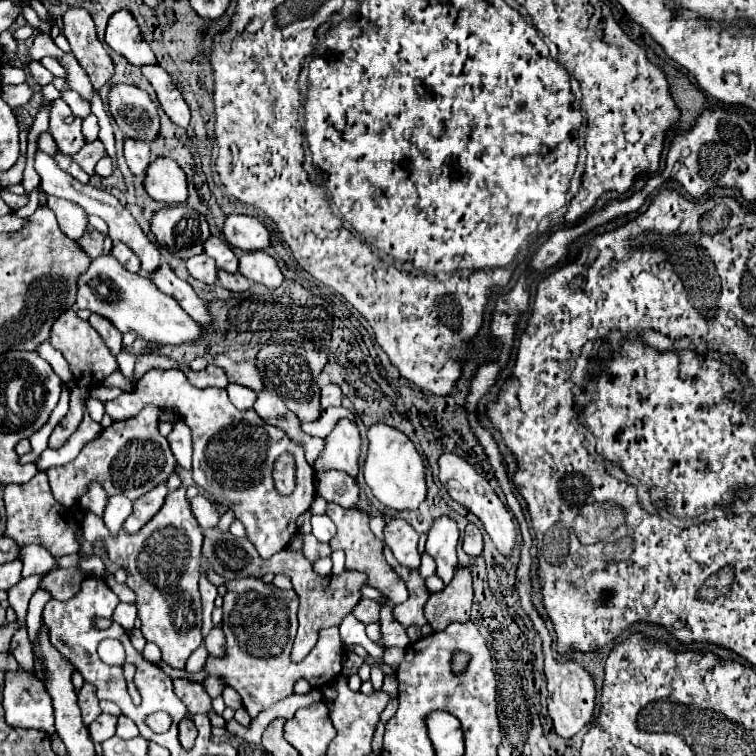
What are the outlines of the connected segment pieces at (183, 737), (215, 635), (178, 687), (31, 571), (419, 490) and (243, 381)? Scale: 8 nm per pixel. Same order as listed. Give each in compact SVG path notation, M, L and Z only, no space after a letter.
M183 719L179 726L179 741L182 743L184 749L192 749L194 747L194 741L198 736L198 731L195 725L190 719Z
M214 627L214 629L210 631L210 635L206 637L206 647L212 649L212 655L214 655L214 657L224 657L224 655L226 655L224 645L226 645L226 637L224 637L222 629Z
M174 679L174 693L182 697L190 713L208 713L212 707L210 697L200 683L194 683L188 679Z
M24 545L20 549L20 558L23 562L22 578L48 574L57 565L57 560L40 545Z
M376 423L368 429L368 457L364 461L364 479L372 489L372 495L386 507L404 511L416 509L426 499L426 479L424 479L424 463L410 439L398 429Z
M218 355L218 357L214 357L214 361L218 361L218 365L222 365L222 369L226 371L230 383L244 385L244 387L248 387L248 389L252 389L256 393L264 391L264 383L262 383L260 373L258 373L258 369L256 369L256 365L252 361L236 363L226 355Z

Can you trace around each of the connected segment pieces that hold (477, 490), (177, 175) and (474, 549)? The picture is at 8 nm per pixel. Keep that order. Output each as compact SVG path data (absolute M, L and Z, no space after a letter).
M442 453L440 459L438 459L438 467L440 467L438 469L438 479L446 485L448 495L482 521L486 533L490 535L490 539L494 541L494 545L498 547L500 553L510 555L514 545L516 545L516 525L514 525L512 515L508 513L508 509L504 507L504 503L498 499L498 495L490 487L490 483L480 473L476 473L476 469L466 459L462 459L456 453Z
M158 157L150 163L150 169L146 171L146 183L144 183L148 195L156 201L164 203L184 203L188 199L188 185L186 185L186 173L180 169L180 165L168 157Z
M468 523L468 527L466 527L464 539L462 539L462 549L470 557L478 557L482 553L482 535L480 535L478 527L472 523Z

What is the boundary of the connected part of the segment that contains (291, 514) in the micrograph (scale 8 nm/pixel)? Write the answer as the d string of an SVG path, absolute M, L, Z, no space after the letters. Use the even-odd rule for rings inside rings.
M150 369L132 389L132 395L124 393L112 401L106 401L106 413L114 419L114 421L122 421L126 417L134 417L134 413L138 413L138 409L128 403L132 397L132 401L136 401L134 405L140 409L142 403L154 403L160 409L174 409L180 413L180 419L190 427L192 431L192 441L194 441L194 461L192 461L192 477L196 481L196 485L200 485L216 503L228 507L234 511L236 519L242 521L244 529L246 529L246 537L252 541L252 545L256 547L256 551L260 553L260 559L270 559L274 553L282 551L290 539L298 533L298 525L296 519L310 509L312 497L314 497L314 481L312 481L312 467L306 463L304 459L304 449L296 443L292 443L286 433L278 427L268 425L266 421L262 421L258 417L258 413L254 409L248 411L238 411L230 399L226 389L218 389L218 387L204 387L198 389L194 387L188 377L180 371L180 369L172 369L172 371L164 371L162 369ZM282 453L292 453L294 461L296 461L296 489L290 495L280 495L276 491L276 487L272 485L272 471L274 471L274 461L278 459L278 455Z

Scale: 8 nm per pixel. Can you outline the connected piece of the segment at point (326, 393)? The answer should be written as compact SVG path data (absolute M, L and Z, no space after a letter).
M332 383L324 385L320 389L320 403L322 403L324 409L326 407L334 407L334 405L338 407L342 403L342 391L340 391L340 387L338 385L332 385Z

